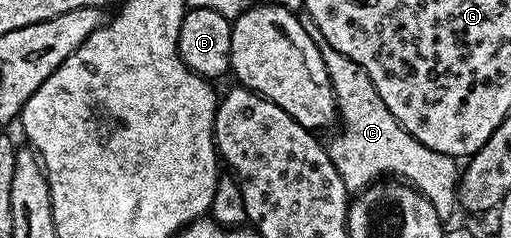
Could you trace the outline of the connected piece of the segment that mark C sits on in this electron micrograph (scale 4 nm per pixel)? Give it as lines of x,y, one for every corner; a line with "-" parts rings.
303,19
302,25
304,30
308,30
312,42
319,44
318,49
324,58
328,78
332,82
336,114
340,122
342,118
342,136
332,137
330,144
328,140
328,151
332,166
336,166
340,178
344,178
346,189
361,190
387,174
397,174
413,182
414,186
429,198
439,220
449,221
448,218
456,212
460,175
459,165
454,165
457,164
455,157
440,154
439,151
424,146
412,134
408,134
388,110
388,106
384,106
372,78
368,78
366,71
356,62
352,62
352,58
340,54
340,50
323,42
320,30
313,20

